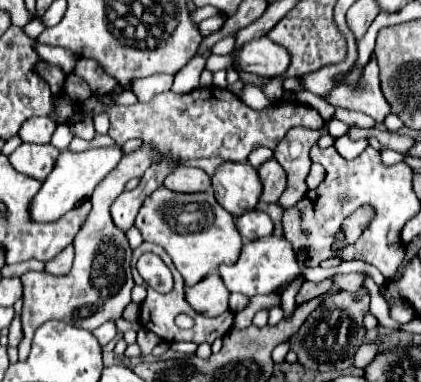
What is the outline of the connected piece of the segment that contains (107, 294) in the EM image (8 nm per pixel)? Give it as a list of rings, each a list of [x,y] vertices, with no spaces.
[[[140,146],[140,150],[124,156],[118,166],[96,186],[90,202],[92,210],[82,230],[74,238],[76,258],[74,266],[64,276],[54,276],[48,272],[26,272],[20,276],[24,284],[24,306],[22,306],[22,332],[24,338],[18,344],[20,360],[28,358],[32,334],[46,320],[62,320],[76,324],[84,330],[96,330],[108,320],[118,320],[124,308],[130,304],[130,290],[134,286],[130,258],[132,248],[122,230],[118,230],[110,218],[110,204],[124,192],[124,186],[130,178],[142,176],[144,170],[154,162],[154,150],[150,146]]]

